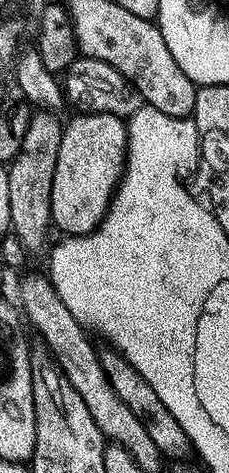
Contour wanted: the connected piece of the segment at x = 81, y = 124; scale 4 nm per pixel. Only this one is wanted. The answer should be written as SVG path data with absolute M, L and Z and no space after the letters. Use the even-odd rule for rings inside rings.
M79 112L65 122L52 180L51 215L59 234L84 237L106 218L126 164L126 121L114 113Z

